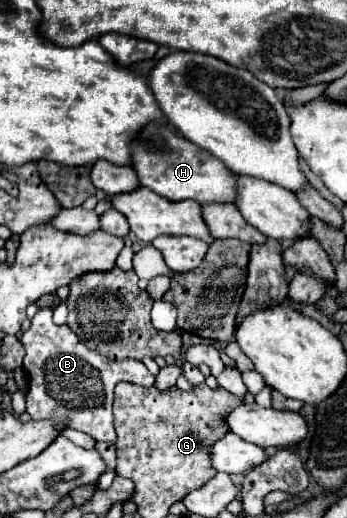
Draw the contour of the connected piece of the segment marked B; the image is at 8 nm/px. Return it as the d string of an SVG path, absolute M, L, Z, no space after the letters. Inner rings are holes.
M39 310L31 320L31 328L23 332L23 346L27 350L23 368L29 374L29 388L25 394L27 414L33 420L55 420L65 422L75 430L89 434L93 440L103 440L109 444L117 442L117 432L113 426L113 390L119 380L129 380L141 386L153 386L155 376L149 374L143 362L139 360L121 360L113 362L85 348L77 334L67 326L57 326L51 320L51 310Z

